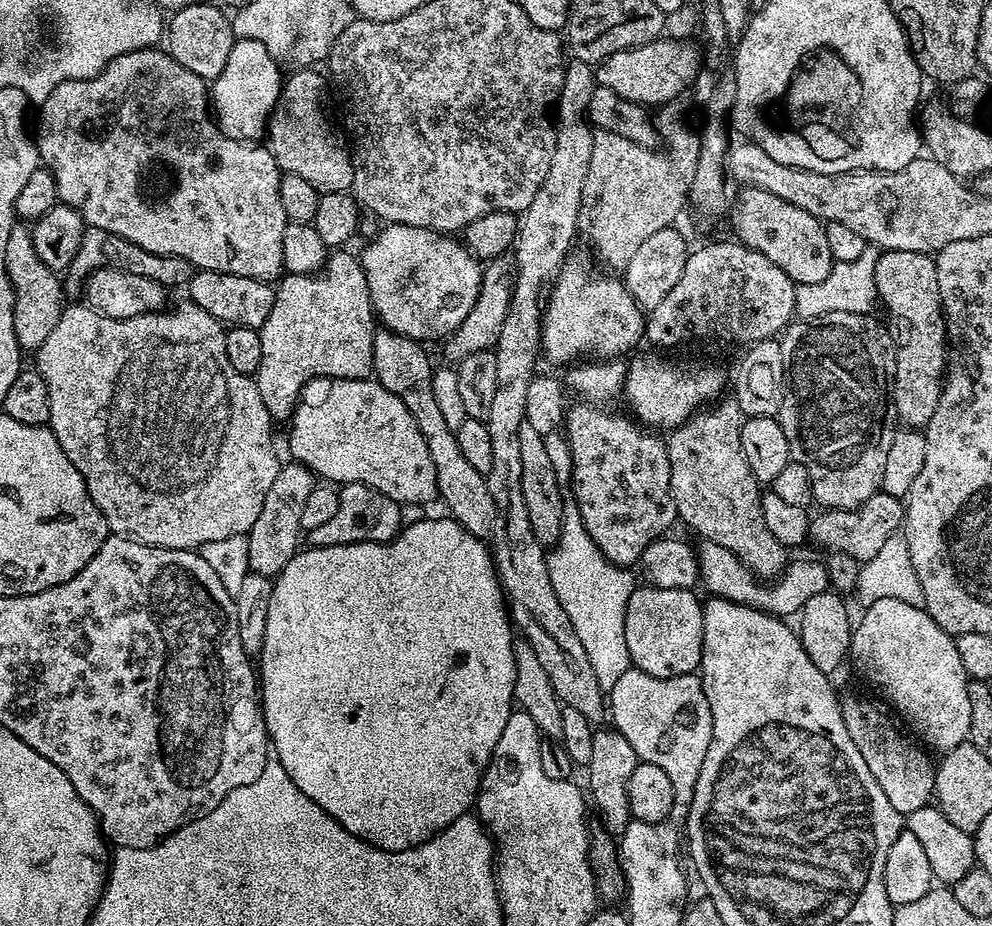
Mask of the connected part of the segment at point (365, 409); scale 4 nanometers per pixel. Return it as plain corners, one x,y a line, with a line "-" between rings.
321,378
319,380
312,380
301,390
300,400
296,403
296,409
292,412
292,418
287,428
288,448
292,451
291,459
295,463
303,464
309,472
315,472
321,481
331,482
336,486
365,484
382,494
386,494
386,498
390,498
398,505
423,504
428,506
431,505
430,502
432,499
434,501
437,499
438,493
436,490
434,462
430,462
430,454
426,450
426,440
422,438
422,432
418,430
418,422
414,418
414,414
410,414
410,410
406,410
406,406
402,406
400,399
394,394
390,394
390,390
386,390
381,384
376,383
375,379
338,380
335,378

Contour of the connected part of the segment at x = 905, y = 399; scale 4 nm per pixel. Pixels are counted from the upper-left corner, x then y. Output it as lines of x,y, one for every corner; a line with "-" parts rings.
881,251
876,260
874,282
879,303
888,311
887,323
896,341
896,369
892,372
890,404
901,425
920,430
934,418
934,410
938,410
946,371
948,334
944,327
944,307
938,294
935,259
927,252

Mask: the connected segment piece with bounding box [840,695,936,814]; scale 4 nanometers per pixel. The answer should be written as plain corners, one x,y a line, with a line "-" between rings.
845,695
840,701
840,709
846,722
846,730
850,730
854,746
858,746
858,754
862,754
866,766
870,766
874,782
882,786
882,794
890,798
890,806
905,814
929,807
936,791
936,770
933,761
928,761
929,753
903,727
900,729
872,700

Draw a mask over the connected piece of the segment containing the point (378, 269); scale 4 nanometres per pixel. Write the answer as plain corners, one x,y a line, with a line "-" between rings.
401,224
381,229
380,236
358,256
379,323
381,320
387,331
421,342
451,336
478,302
481,261
452,234

